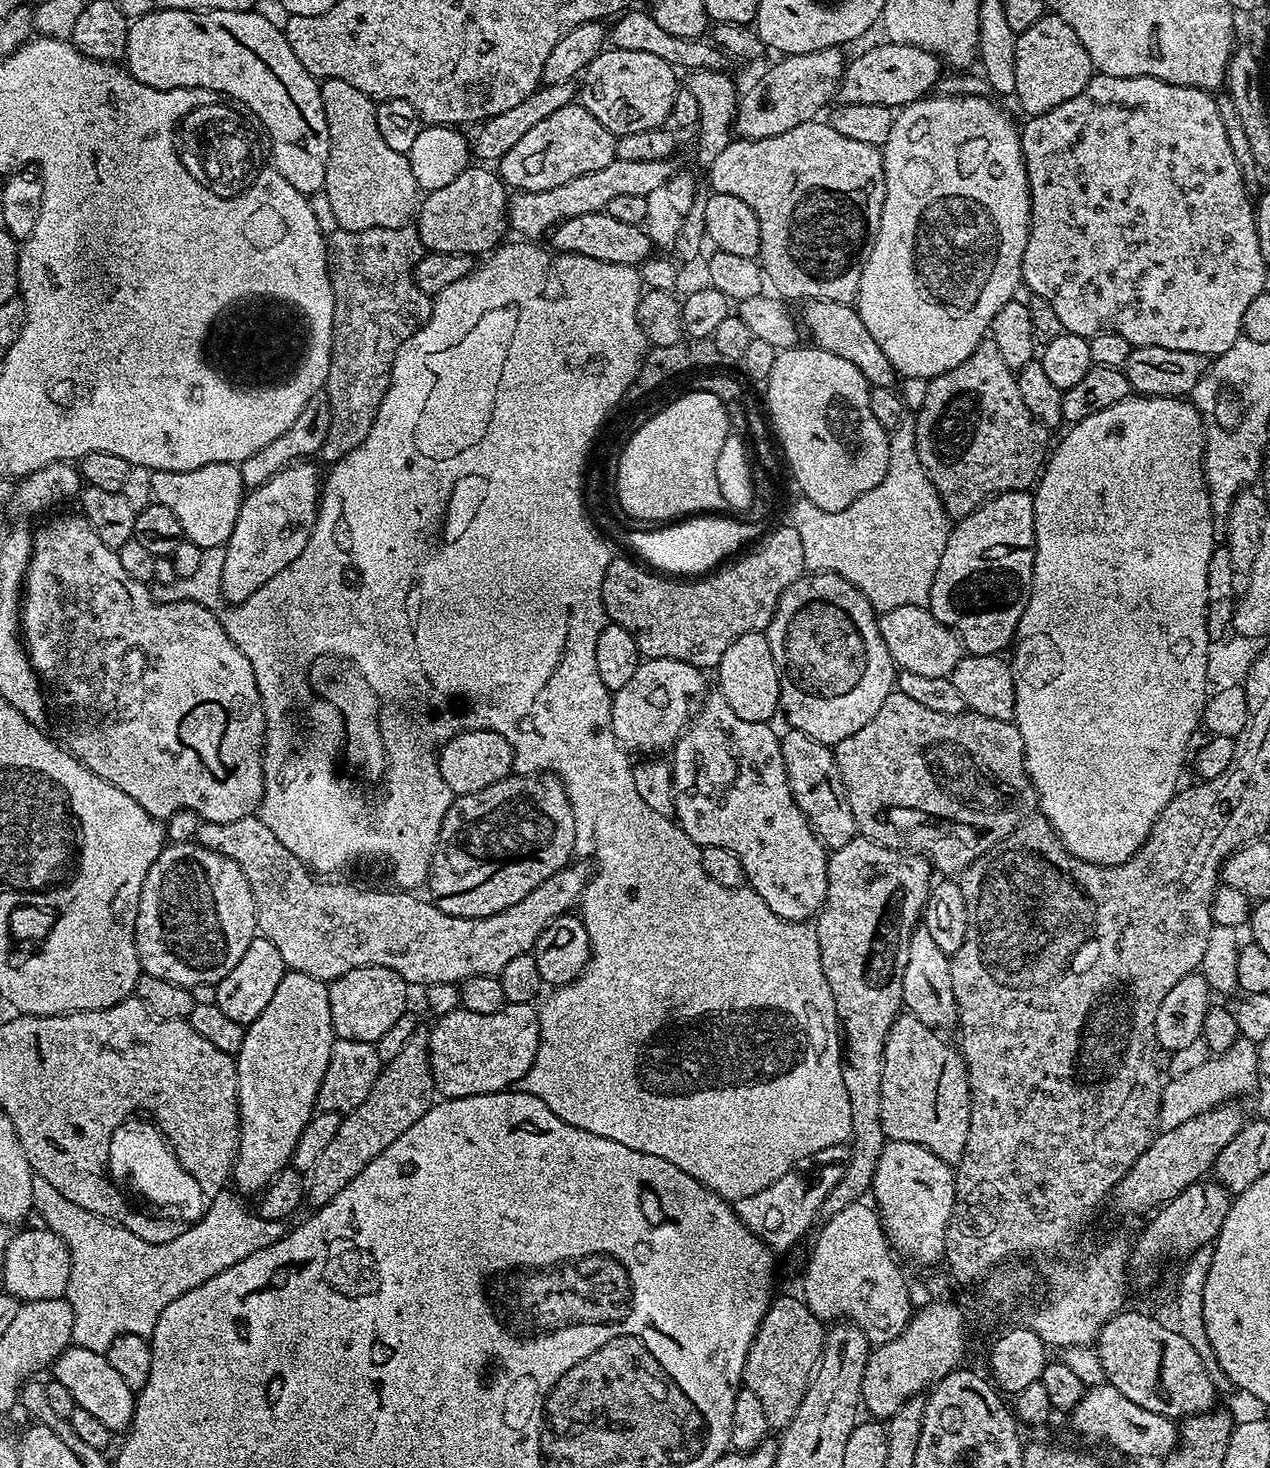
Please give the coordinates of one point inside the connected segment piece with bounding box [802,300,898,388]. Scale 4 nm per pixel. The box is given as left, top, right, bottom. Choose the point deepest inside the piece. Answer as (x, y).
(836, 327)

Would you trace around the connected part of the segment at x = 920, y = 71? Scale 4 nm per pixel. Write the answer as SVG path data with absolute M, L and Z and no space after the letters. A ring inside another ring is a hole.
M883 43L876 44L873 48L866 49L861 56L856 56L853 60L851 57L847 61L838 89L839 103L886 106L893 110L899 110L905 104L923 100L937 87L942 76L940 57L918 46Z

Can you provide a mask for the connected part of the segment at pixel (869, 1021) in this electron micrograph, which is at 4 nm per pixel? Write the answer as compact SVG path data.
M851 840L846 842L846 846L835 849L828 858L828 889L824 907L815 917L814 927L820 947L822 974L826 974L826 982L834 994L836 1018L840 1022L840 1065L842 1082L846 1082L846 1094L850 1097L852 1134L848 1164L844 1168L842 1182L838 1182L838 1186L834 1186L830 1194L826 1194L823 1210L825 1217L838 1214L838 1210L851 1204L861 1203L872 1191L874 1170L886 1143L880 1121L884 1047L890 1034L890 1026L902 1012L902 974L906 974L910 938L913 930L921 923L933 883L934 869L926 856L902 854L873 840Z

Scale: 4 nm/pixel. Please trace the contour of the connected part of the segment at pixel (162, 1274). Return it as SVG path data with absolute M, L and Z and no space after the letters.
M38 1175L32 1177L32 1206L35 1215L40 1215L43 1227L49 1228L54 1234L58 1234L58 1238L62 1238L62 1242L66 1242L66 1246L70 1250L70 1282L66 1286L64 1296L70 1302L70 1306L74 1310L74 1330L72 1331L72 1344L77 1348L85 1348L86 1350L94 1350L95 1352L107 1353L110 1342L114 1342L114 1338L118 1338L122 1334L138 1334L145 1338L151 1337L154 1326L158 1326L158 1318L162 1318L162 1310L166 1310L166 1306L170 1306L170 1302L175 1299L183 1299L187 1292L194 1290L194 1286L202 1286L202 1282L206 1282L210 1278L214 1278L214 1274L222 1274L222 1270L229 1269L235 1262L240 1262L244 1258L248 1258L250 1254L254 1254L257 1250L265 1249L266 1246L273 1245L274 1242L287 1235L288 1226L283 1220L263 1219L257 1213L252 1214L246 1212L240 1204L240 1199L233 1191L225 1190L217 1196L211 1197L210 1203L204 1211L200 1220L195 1223L189 1223L183 1230L177 1231L174 1238L170 1238L170 1242L162 1242L155 1244L154 1242L142 1242L142 1238L138 1238L138 1234L130 1234L130 1230L126 1230L120 1224L113 1224L110 1220L103 1220L98 1214L94 1214L90 1210L82 1210L82 1206L70 1202L70 1198L62 1198L62 1194L58 1194L58 1190L54 1190L54 1186L50 1186L50 1182L46 1182L46 1178Z

